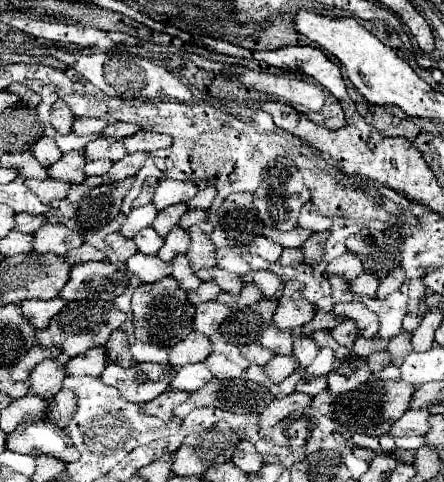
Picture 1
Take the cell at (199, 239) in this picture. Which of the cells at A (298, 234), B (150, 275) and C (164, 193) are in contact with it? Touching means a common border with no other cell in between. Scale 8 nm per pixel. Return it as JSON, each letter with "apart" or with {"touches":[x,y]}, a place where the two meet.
{"A":"apart","B":"apart","C":"apart"}

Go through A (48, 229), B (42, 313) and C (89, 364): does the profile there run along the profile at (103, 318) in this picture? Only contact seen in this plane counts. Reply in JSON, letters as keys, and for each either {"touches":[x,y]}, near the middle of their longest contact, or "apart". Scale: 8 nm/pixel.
{"A":"apart","B":{"touches":[53,317]},"C":{"touches":[85,351]}}

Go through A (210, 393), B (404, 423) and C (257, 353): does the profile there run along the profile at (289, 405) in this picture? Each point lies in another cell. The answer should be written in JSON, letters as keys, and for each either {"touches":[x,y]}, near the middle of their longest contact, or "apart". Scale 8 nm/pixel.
{"A":{"touches":[268,404]},"B":"apart","C":"apart"}

